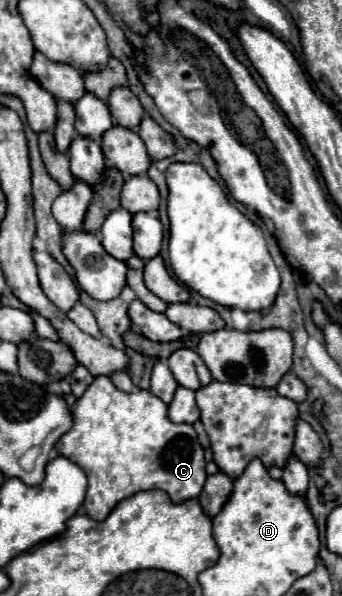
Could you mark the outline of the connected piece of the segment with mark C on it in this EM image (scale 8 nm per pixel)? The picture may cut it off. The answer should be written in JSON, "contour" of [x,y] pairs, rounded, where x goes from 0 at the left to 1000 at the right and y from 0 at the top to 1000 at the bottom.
{"contour":[[[287,631],[263,651],[228,668],[222,685],[211,688],[216,715],[164,742],[164,755],[216,772],[257,802],[257,826],[246,839],[246,852],[263,869],[304,872],[322,856],[363,836],[409,826],[409,822],[444,822],[474,819],[497,829],[509,842],[538,842],[556,836],[573,836],[596,815],[602,805],[602,775],[596,775],[596,755],[579,742],[573,721],[561,711],[509,711],[491,701],[491,681],[456,668],[439,654],[392,654],[392,658],[357,658],[345,654],[316,631]]]}

